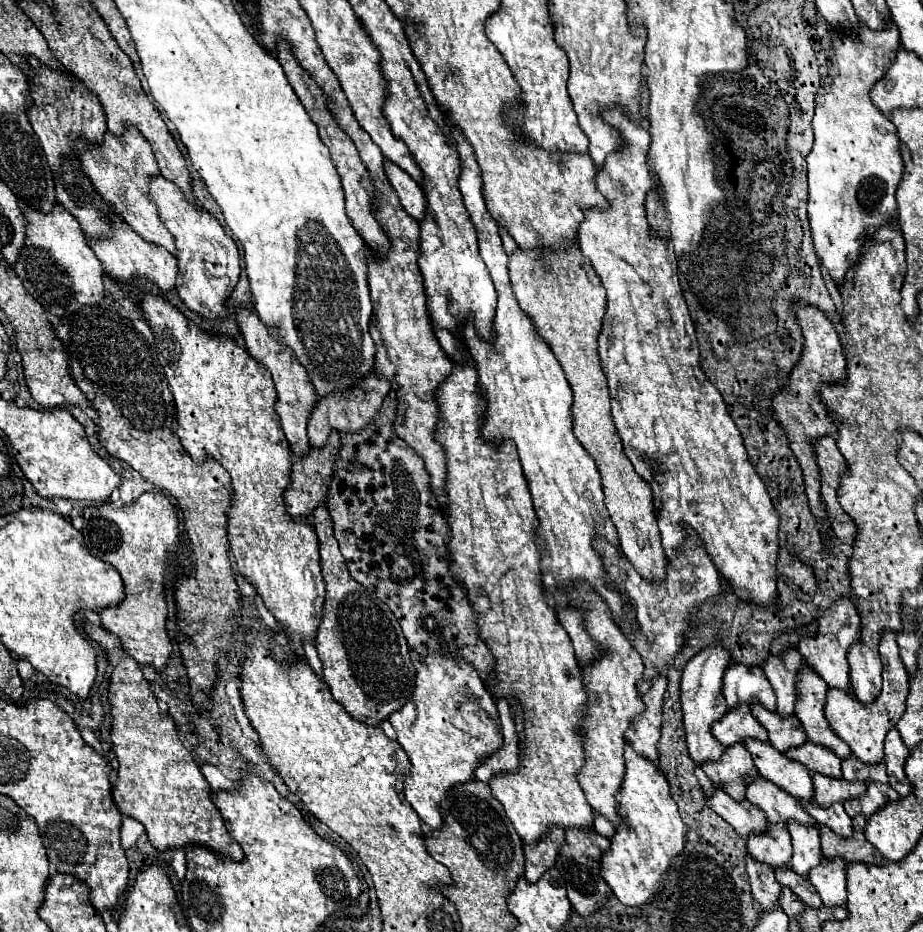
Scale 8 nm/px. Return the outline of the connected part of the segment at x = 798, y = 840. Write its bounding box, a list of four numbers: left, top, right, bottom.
[789,824,821,880]

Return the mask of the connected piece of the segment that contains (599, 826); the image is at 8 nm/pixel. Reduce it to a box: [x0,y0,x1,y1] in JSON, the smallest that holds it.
[595,812,615,840]

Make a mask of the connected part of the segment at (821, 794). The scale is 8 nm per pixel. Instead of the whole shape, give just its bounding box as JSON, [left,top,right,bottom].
[813,776,867,808]

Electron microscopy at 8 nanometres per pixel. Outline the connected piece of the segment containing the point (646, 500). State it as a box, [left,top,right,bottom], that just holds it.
[509,248,667,582]

